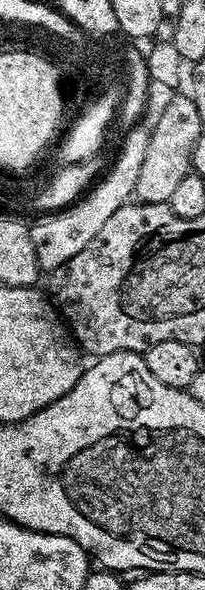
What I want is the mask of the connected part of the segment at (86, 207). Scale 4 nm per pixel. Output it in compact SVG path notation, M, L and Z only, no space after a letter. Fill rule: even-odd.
M133 127L128 130L125 142L121 145L121 154L117 157L117 162L109 169L109 174L105 178L98 180L80 199L73 202L72 205L60 210L49 211L37 222L29 225L29 234L31 243L35 247L38 266L42 270L50 269L56 271L62 265L66 265L95 235L99 235L99 230L103 228L103 223L119 211L135 191L135 179L139 179L139 167L143 167L143 155L147 155L147 143L149 142L149 129L143 127ZM101 181L101 182L100 182Z

